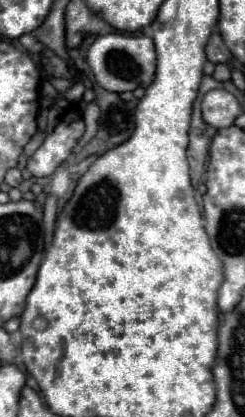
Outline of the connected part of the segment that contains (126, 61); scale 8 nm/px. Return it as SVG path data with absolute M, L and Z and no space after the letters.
M111 32L105 36L99 36L89 52L87 62L91 66L91 72L97 80L97 84L109 92L125 92L135 88L147 88L153 82L155 76L155 46L149 36L133 36L133 34L119 34Z

